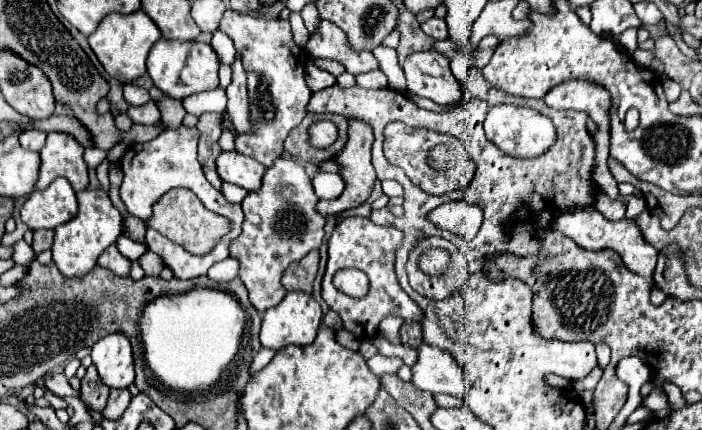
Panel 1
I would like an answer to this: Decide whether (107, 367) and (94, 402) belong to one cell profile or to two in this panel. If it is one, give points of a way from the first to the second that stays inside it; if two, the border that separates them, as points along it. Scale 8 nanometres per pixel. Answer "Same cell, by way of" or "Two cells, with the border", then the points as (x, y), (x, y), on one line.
Two cells, with the border (93, 365), (96, 366), (97, 373), (100, 375), (102, 382), (104, 382), (104, 384), (106, 384), (106, 386), (108, 386), (108, 388), (111, 389)

